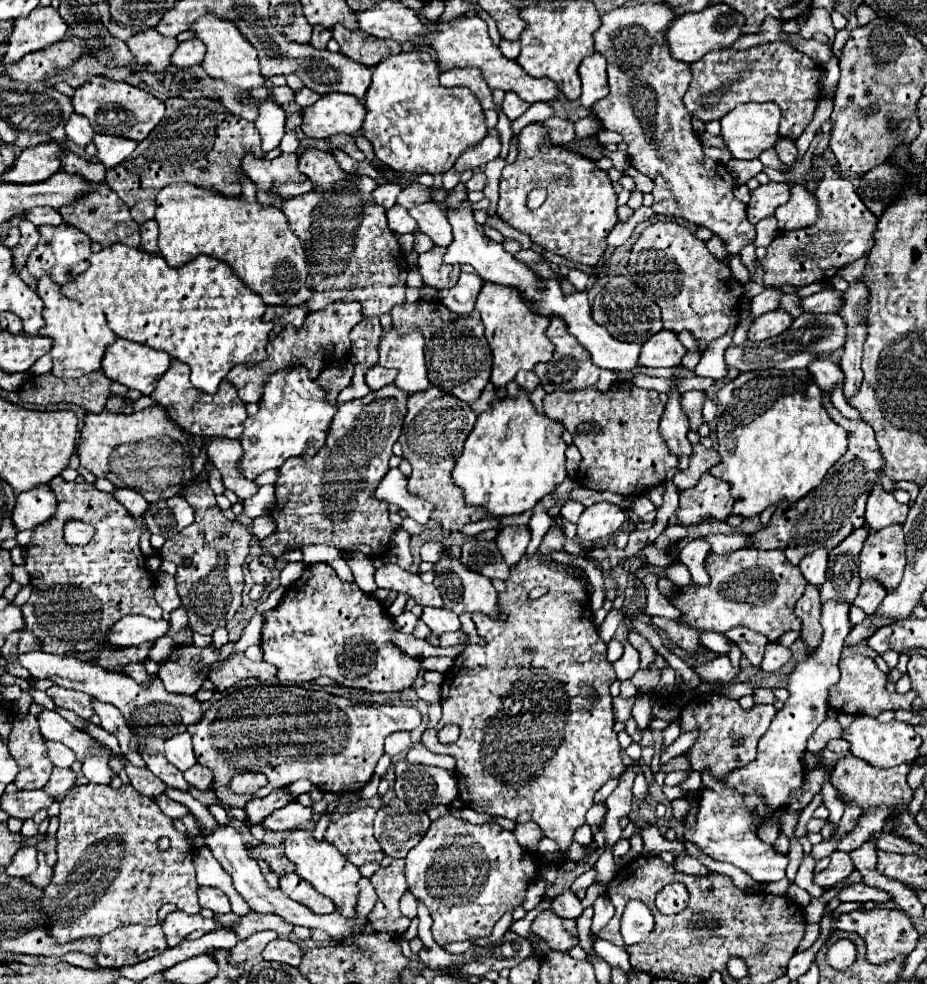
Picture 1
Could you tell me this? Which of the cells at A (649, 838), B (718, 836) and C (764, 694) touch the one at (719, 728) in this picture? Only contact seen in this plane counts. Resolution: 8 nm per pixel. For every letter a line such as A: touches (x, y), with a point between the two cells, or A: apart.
A: apart
B: touches (748, 762)
C: touches (764, 704)

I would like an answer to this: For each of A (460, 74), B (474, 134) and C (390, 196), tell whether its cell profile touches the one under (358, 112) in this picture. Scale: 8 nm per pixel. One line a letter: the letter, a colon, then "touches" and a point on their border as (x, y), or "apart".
A: apart
B: touches (365, 115)
C: apart

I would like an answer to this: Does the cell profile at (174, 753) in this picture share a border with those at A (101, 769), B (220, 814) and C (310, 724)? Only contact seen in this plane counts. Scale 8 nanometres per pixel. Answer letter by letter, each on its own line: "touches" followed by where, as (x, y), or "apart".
A: apart
B: apart
C: touches (192, 745)

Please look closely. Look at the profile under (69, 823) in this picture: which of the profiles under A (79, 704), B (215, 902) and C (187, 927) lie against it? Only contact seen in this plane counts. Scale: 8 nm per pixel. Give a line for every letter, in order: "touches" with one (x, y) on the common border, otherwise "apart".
A: apart
B: touches (197, 897)
C: touches (187, 913)

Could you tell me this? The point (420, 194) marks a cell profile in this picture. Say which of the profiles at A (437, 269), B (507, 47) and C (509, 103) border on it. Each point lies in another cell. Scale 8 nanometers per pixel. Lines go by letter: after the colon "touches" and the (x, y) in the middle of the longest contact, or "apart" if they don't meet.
A: apart
B: apart
C: apart

